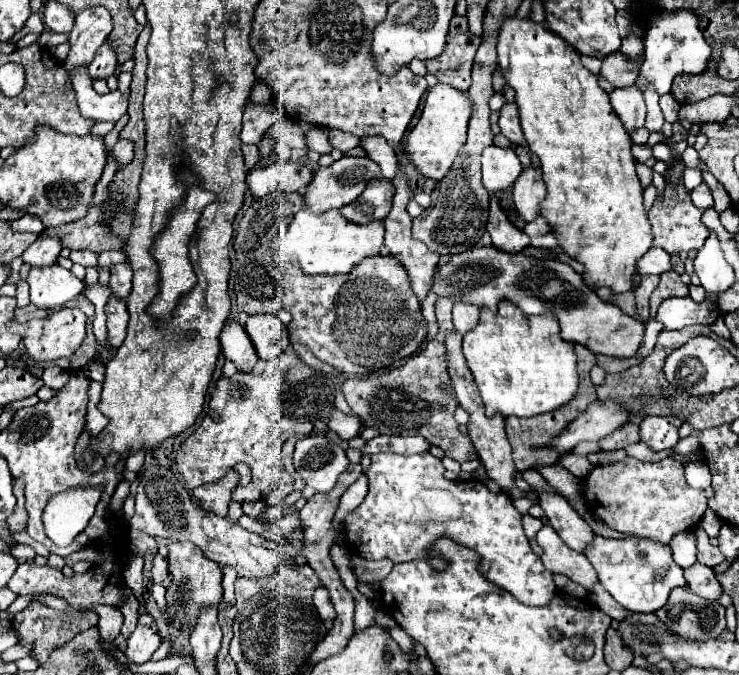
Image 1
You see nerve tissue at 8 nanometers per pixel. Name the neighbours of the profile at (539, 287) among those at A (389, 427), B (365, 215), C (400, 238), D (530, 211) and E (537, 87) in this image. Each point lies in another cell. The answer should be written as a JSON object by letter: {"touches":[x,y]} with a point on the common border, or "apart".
{"A":{"touches":[447,297]},"B":"apart","C":{"touches":[431,278]},"D":"apart","E":{"touches":[584,283]}}

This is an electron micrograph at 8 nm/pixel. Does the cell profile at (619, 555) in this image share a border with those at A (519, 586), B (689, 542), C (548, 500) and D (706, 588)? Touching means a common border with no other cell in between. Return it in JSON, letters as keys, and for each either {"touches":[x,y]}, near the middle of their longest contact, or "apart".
{"A":"apart","B":{"touches":[673,558]},"C":{"touches":[589,544]},"D":{"touches":[684,577]}}

